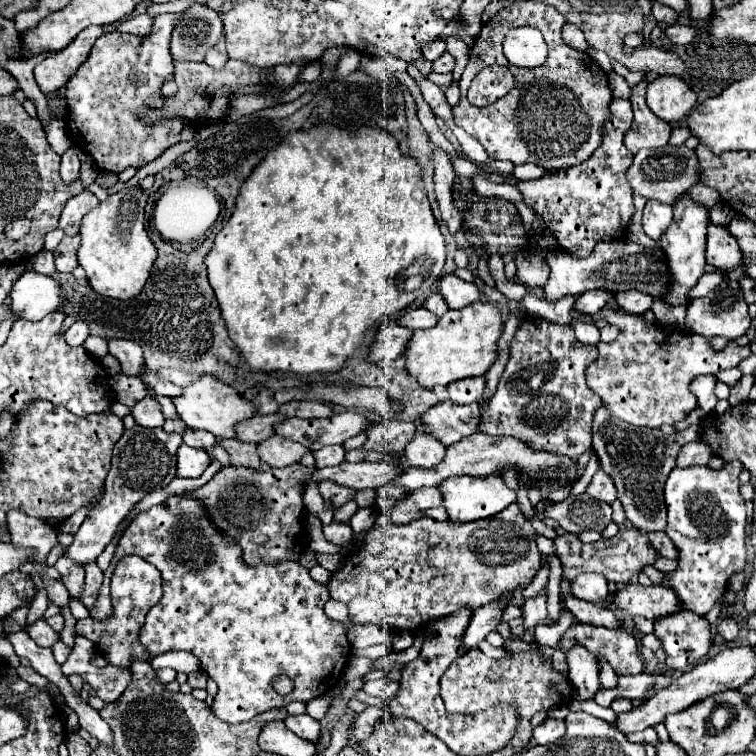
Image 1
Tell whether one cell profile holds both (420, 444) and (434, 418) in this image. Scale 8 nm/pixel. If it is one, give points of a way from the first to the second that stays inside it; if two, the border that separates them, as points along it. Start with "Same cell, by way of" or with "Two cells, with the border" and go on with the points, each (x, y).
Two cells, with the border (422, 417), (423, 425), (424, 428), (427, 429), (427, 433), (431, 433), (433, 437), (439, 438), (439, 441), (442, 441), (443, 445), (446, 447)

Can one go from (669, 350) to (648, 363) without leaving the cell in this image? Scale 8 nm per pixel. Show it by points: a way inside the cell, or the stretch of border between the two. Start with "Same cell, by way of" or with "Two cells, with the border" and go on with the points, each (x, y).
Same cell, by way of (658, 354)

